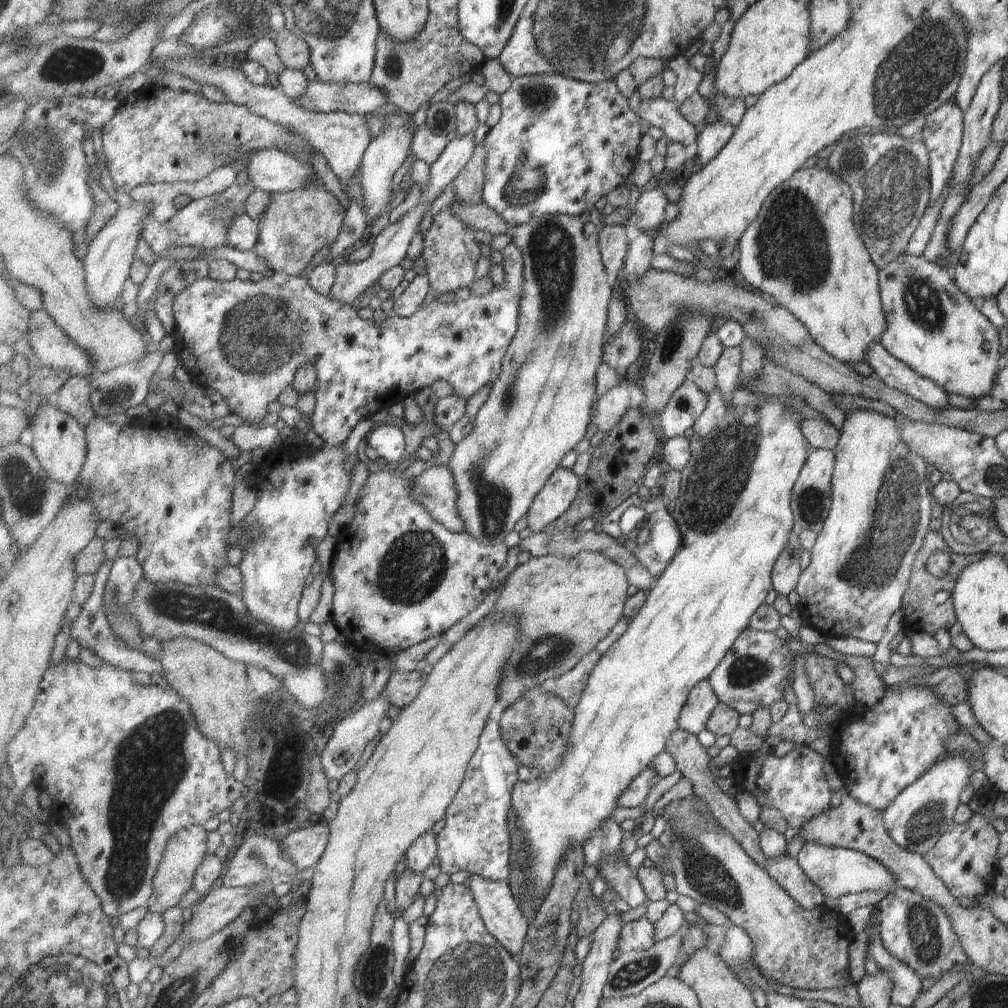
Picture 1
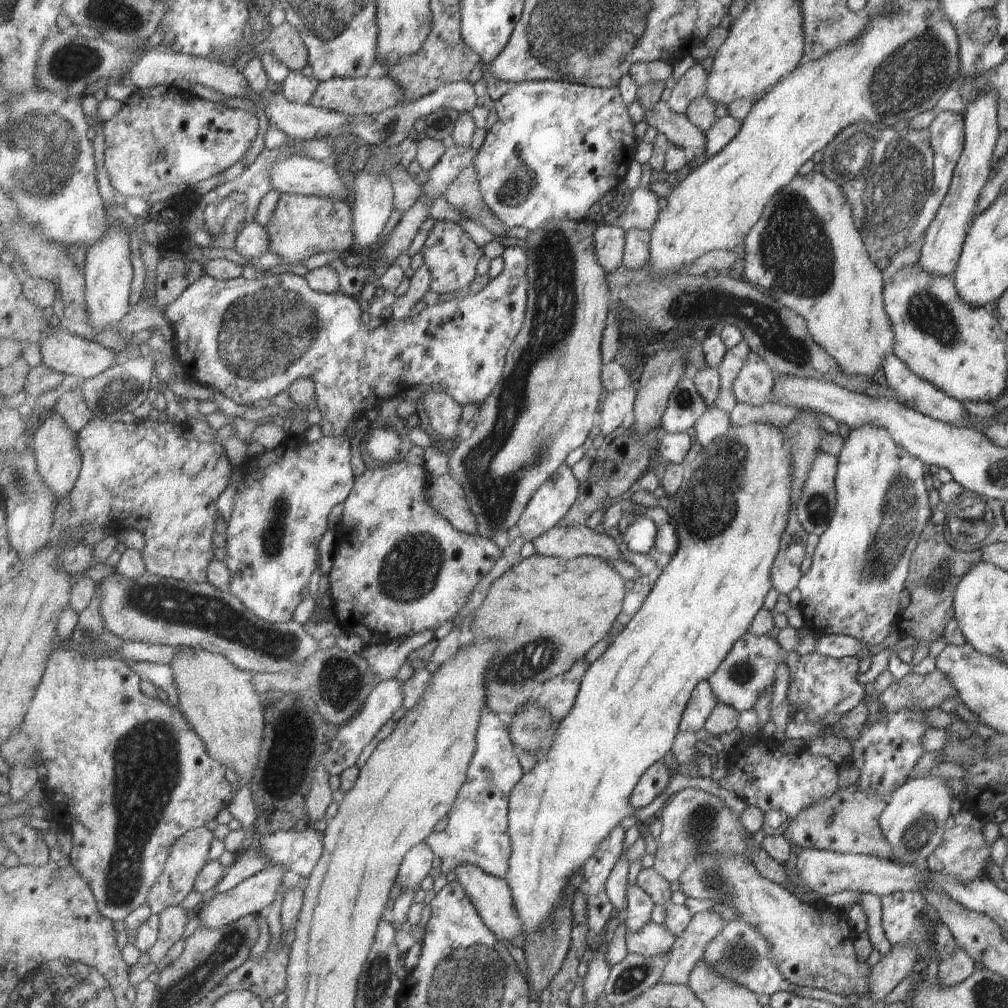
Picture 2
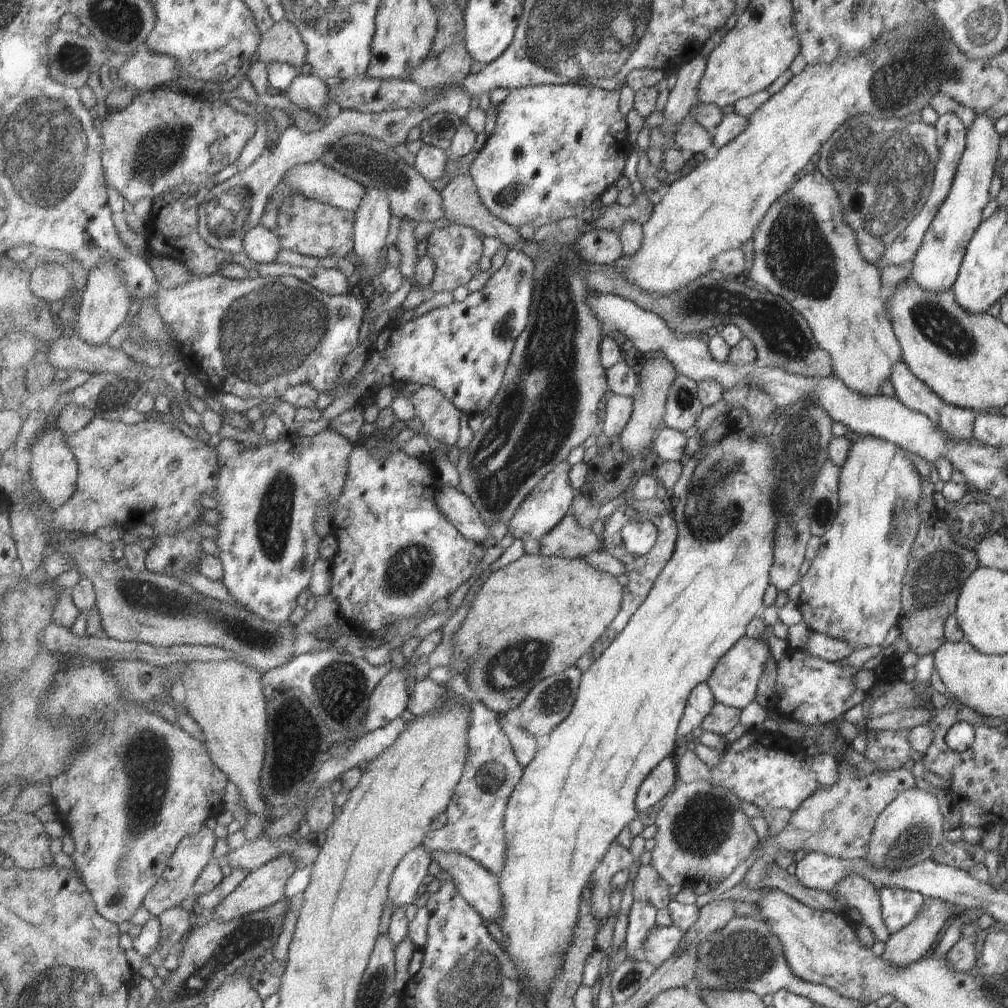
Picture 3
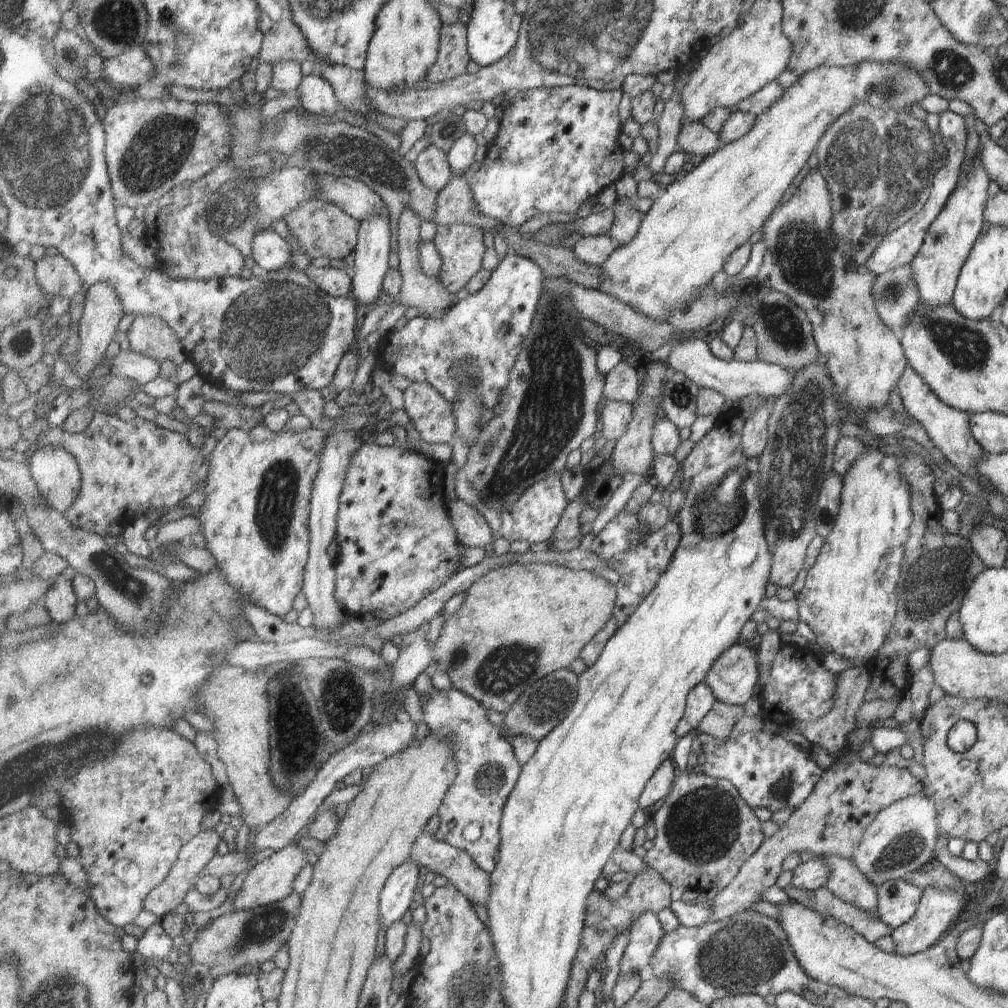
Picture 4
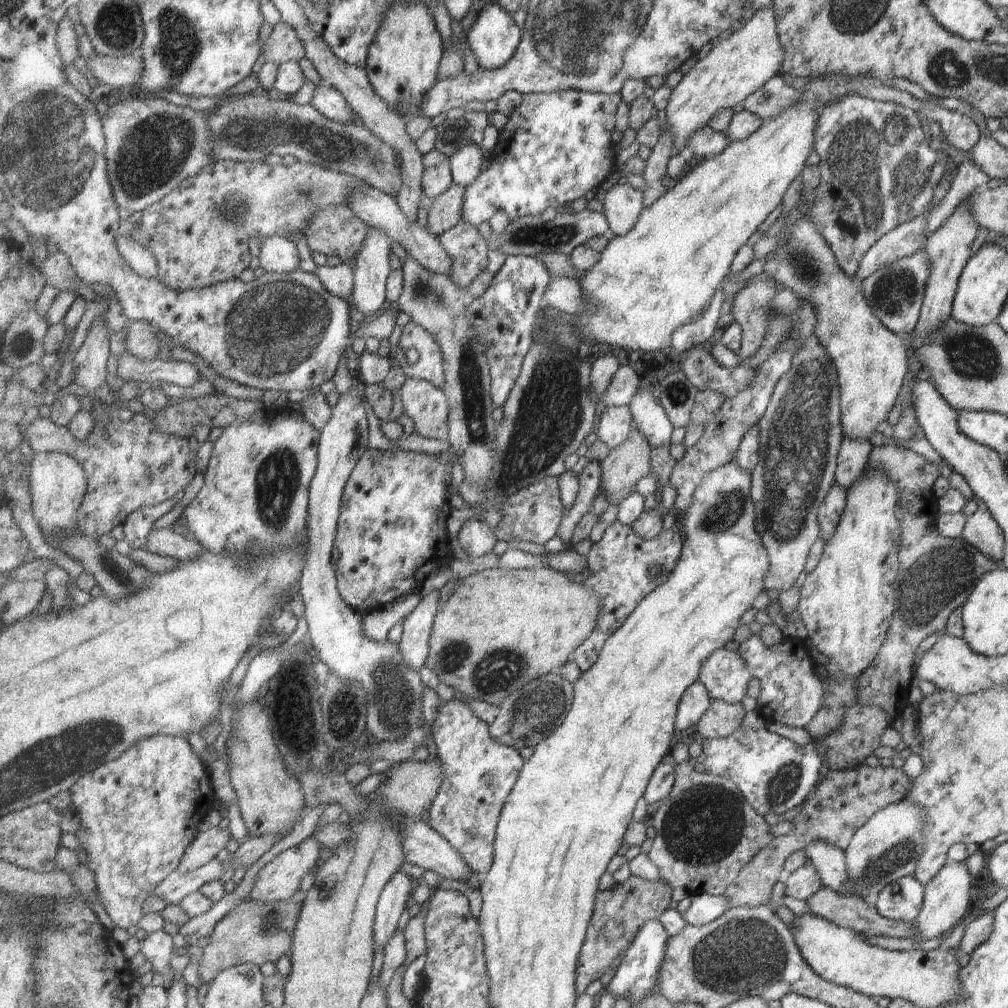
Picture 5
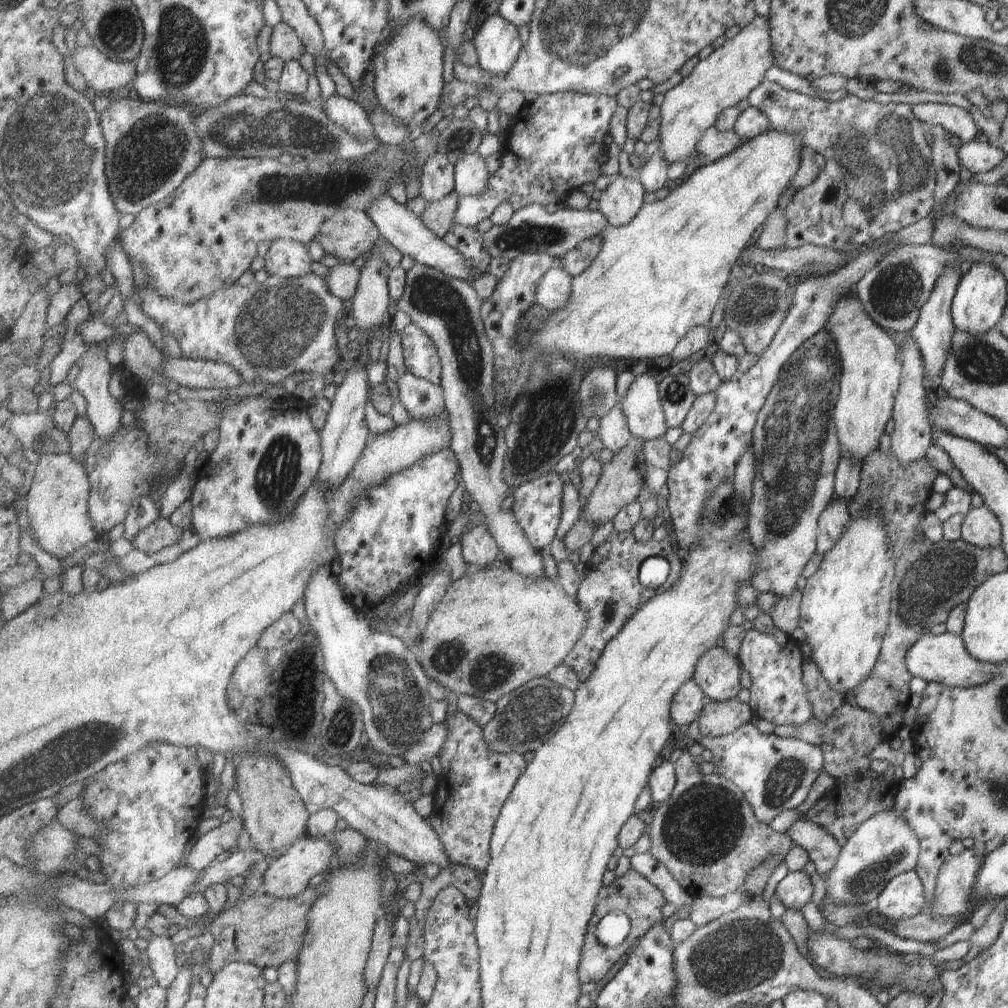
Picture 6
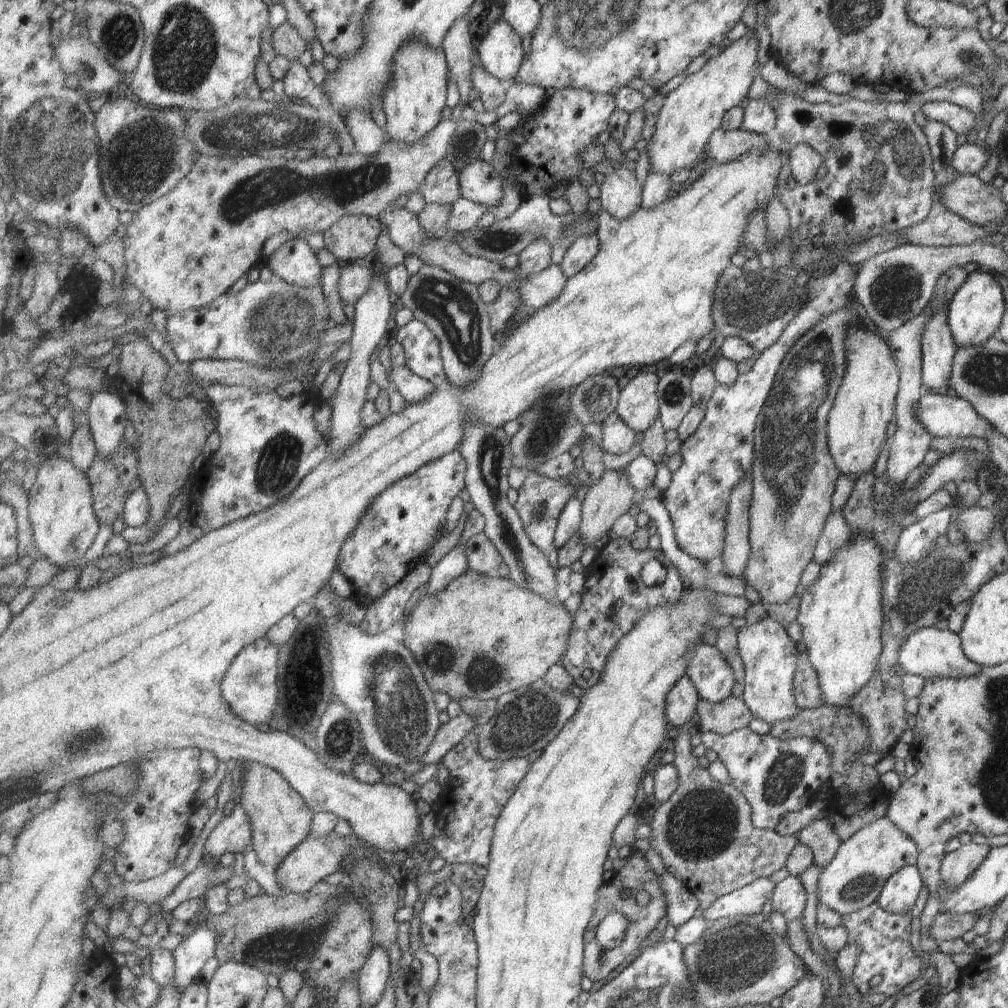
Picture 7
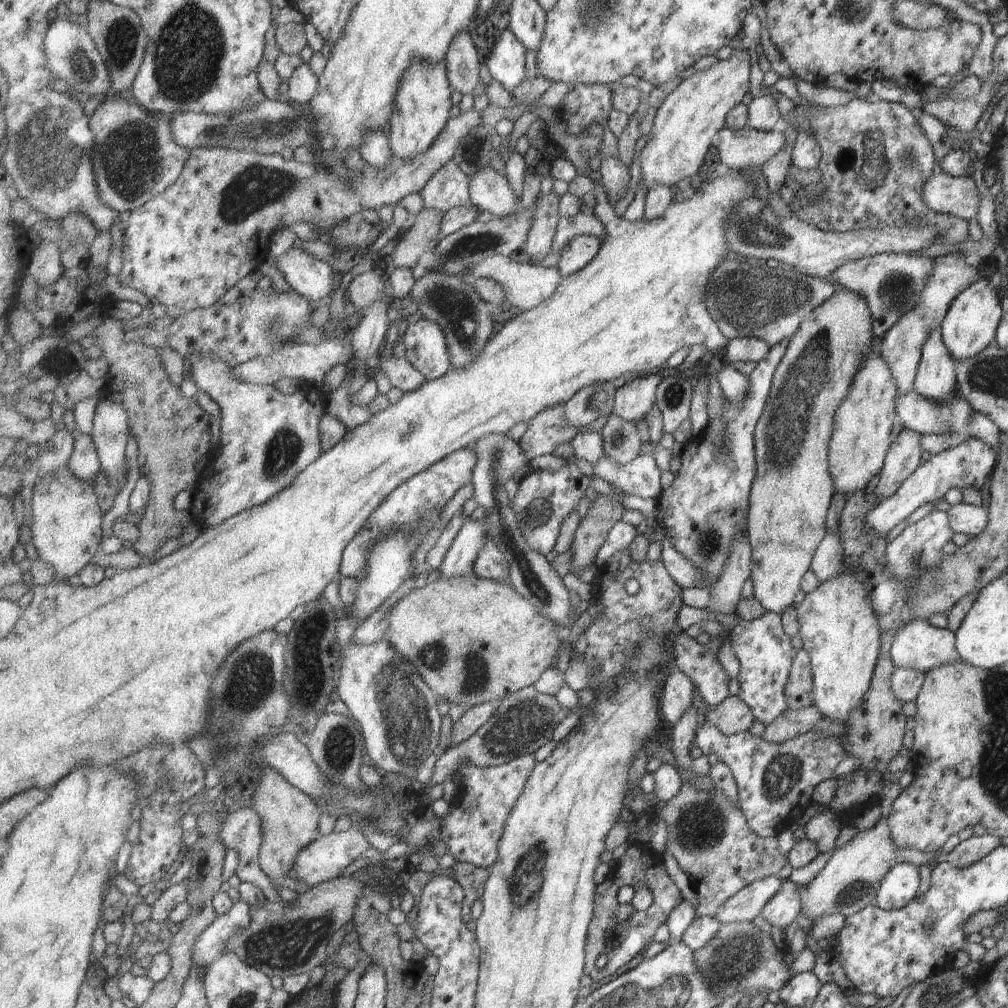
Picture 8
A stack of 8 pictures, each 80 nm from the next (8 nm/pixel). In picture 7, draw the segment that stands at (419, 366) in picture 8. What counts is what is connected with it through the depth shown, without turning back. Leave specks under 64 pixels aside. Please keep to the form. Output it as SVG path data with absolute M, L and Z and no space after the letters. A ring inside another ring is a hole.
M412 320L393 338L403 346L405 364L415 374L430 380L437 389L448 387L439 339L424 322Z

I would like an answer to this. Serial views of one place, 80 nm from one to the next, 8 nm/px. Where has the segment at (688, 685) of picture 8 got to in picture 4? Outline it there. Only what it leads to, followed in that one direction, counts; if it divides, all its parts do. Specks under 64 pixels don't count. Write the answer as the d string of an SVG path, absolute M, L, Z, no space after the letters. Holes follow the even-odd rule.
M705 682L698 684L690 692L686 702L686 715L679 721L677 733L679 738L691 730L699 731L703 719L713 710L716 698L712 688Z

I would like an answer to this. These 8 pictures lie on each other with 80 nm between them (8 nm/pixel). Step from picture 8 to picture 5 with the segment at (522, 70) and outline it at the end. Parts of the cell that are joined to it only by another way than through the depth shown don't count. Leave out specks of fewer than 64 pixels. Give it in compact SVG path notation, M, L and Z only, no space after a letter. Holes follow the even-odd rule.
M488 3L480 11L467 32L467 43L481 69L493 70L504 67L513 58L522 42L523 30L519 29L512 14L501 3Z

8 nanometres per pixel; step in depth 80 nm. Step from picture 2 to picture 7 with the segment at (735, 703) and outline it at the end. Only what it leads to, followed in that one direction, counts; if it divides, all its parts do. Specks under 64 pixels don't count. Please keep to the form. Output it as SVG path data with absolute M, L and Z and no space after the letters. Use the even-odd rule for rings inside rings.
M703 643L689 656L690 666L687 676L695 683L702 698L714 703L720 703L731 698L733 688L735 688L736 676L733 667L723 656L723 653L716 646Z

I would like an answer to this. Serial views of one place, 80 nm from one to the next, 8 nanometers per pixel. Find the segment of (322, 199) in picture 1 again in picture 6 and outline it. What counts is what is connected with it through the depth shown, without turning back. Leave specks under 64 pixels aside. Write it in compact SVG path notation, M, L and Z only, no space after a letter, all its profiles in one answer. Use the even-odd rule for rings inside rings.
M346 208L345 211L339 211L338 214L327 219L314 240L321 244L326 254L336 256L340 262L352 263L355 258L371 252L371 248L379 240L379 234L381 235L378 226L365 211Z

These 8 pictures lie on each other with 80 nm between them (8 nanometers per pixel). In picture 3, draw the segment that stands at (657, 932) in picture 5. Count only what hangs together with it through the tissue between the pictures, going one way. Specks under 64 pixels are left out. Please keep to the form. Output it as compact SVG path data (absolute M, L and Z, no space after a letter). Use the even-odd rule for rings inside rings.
M639 900L632 904L630 921L626 930L627 959L642 957L643 944L646 942L648 933L657 925L658 910L648 901Z

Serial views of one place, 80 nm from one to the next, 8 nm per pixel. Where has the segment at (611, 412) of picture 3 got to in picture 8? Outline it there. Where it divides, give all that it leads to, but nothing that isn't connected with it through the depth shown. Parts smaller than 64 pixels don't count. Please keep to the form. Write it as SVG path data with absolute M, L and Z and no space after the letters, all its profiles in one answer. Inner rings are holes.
M618 415L608 418L601 430L606 456L621 465L627 465L639 458L643 441L639 438L637 427L635 423L628 422Z

